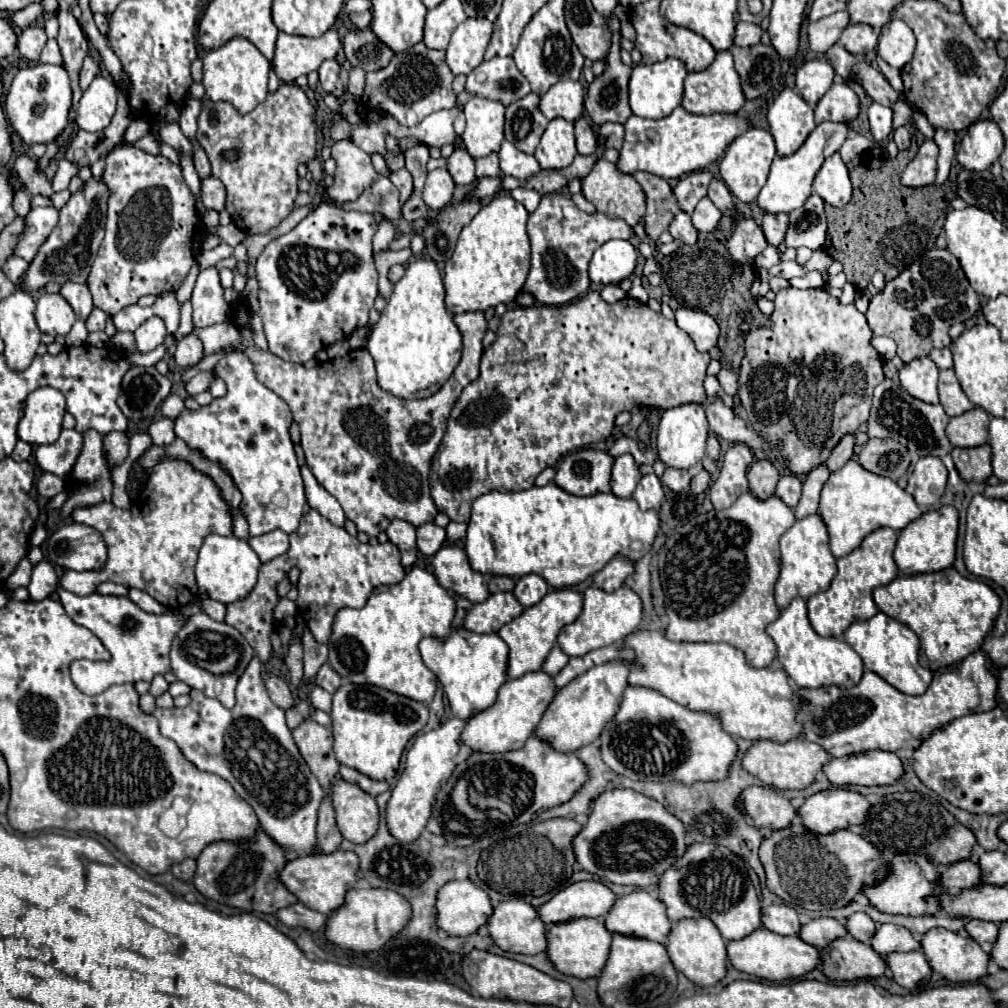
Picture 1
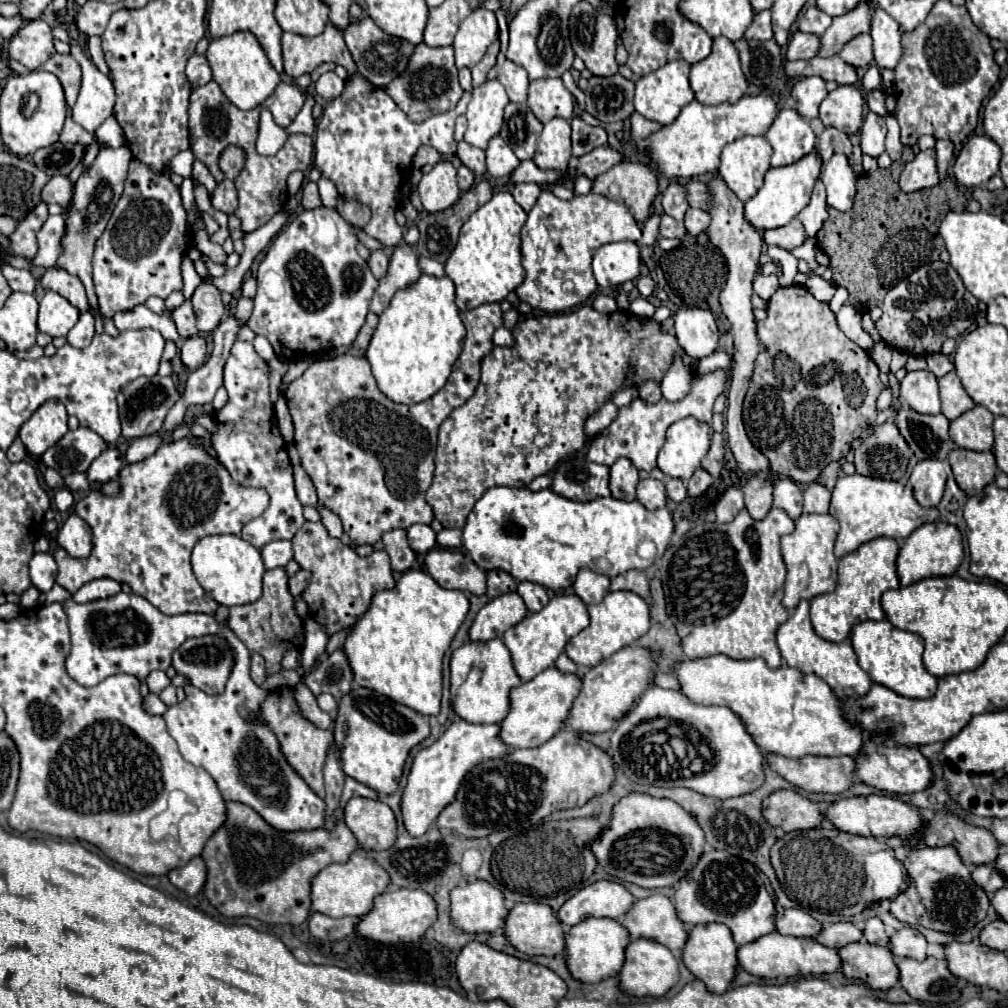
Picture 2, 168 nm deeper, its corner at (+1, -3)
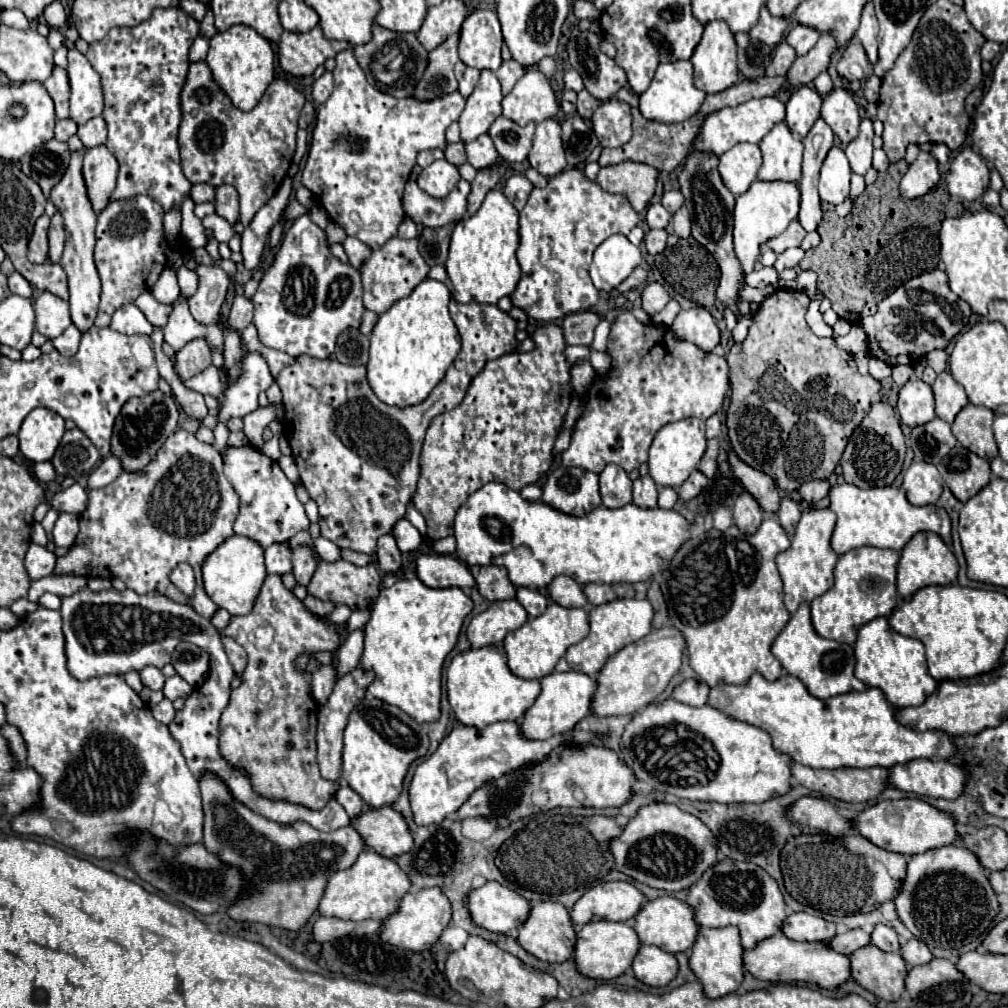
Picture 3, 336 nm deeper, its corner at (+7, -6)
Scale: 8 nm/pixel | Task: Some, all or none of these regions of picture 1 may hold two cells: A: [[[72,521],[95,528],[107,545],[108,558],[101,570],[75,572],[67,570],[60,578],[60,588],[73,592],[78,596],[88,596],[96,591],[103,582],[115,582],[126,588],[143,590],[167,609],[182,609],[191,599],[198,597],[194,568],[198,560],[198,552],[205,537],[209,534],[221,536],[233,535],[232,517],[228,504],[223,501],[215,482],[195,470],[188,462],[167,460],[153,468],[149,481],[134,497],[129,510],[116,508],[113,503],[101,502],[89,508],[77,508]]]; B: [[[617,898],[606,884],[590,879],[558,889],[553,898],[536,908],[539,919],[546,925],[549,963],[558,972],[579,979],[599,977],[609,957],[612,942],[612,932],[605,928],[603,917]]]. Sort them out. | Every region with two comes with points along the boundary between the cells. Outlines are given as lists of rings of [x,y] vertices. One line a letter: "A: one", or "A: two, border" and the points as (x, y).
A: one
B: two, border (602, 918), (600, 916), (579, 917), (546, 925)

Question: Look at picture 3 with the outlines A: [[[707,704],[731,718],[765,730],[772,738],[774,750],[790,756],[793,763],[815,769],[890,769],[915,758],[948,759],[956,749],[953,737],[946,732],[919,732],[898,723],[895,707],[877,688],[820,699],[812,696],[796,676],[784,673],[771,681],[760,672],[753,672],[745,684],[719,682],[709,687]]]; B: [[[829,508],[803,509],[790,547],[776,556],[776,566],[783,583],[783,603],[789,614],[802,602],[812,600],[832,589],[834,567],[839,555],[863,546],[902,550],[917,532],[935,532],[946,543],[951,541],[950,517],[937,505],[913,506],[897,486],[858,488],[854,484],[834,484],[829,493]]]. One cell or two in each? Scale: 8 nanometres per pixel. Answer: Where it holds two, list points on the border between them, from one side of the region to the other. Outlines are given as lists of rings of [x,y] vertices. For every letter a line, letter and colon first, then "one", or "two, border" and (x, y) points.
A: one
B: two, border (829, 508), (836, 516), (830, 537), (830, 547), (838, 555)

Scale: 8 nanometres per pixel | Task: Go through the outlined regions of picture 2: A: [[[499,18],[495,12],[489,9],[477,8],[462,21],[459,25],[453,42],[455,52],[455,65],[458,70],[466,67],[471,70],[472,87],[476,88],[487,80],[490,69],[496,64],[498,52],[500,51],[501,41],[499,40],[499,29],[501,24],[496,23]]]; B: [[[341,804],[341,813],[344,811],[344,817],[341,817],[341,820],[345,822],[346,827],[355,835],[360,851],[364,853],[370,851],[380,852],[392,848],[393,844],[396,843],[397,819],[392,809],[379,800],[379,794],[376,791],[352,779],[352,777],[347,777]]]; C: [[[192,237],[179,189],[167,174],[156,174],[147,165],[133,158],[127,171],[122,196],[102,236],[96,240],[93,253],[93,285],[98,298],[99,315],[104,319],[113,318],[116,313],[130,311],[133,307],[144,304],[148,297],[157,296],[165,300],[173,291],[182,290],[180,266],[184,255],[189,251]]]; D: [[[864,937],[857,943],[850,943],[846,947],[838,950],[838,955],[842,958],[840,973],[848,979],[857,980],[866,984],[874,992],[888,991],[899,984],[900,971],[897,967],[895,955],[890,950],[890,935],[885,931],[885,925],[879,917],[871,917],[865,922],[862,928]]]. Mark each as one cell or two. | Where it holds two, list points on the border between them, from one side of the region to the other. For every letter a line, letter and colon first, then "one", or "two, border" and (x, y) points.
A: two, border (498, 40), (484, 53), (471, 70)
B: two, border (378, 800), (364, 796), (352, 796), (342, 805)
C: one
D: two, border (863, 938), (871, 944), (888, 946)

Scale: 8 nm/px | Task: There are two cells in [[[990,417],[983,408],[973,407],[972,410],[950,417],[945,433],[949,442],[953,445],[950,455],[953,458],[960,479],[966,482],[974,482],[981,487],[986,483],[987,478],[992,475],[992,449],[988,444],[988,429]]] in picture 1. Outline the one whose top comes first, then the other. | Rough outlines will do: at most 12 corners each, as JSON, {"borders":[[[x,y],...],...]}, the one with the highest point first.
{"borders":[[[983,408],[950,417],[953,447],[988,443],[990,417]],[[988,443],[950,452],[960,479],[981,487],[992,475]]]}

